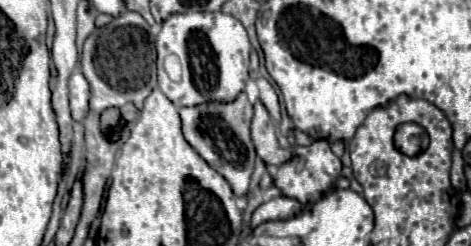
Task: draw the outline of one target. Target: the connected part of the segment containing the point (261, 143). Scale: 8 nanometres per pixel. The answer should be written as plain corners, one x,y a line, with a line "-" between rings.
260,100
254,104
252,142
256,146
258,156
266,164
282,164
282,160
286,160
286,156
290,156
288,152
284,152
280,148
280,144
276,140
276,128
268,116
268,110
264,108
264,104

